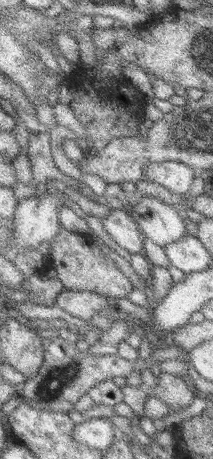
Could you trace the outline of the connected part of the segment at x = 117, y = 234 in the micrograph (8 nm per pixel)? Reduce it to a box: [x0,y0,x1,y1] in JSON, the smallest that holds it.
[101,209,144,255]

